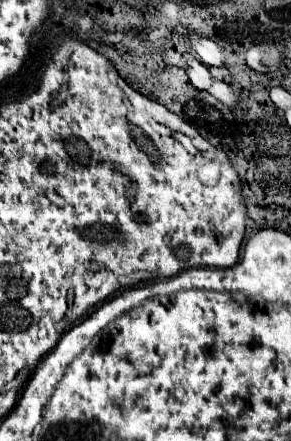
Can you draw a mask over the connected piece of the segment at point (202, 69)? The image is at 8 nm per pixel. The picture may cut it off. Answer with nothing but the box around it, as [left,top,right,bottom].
[185,61,211,89]

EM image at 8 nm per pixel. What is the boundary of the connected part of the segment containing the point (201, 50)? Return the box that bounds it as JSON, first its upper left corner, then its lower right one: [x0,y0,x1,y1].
[193,35,223,67]

